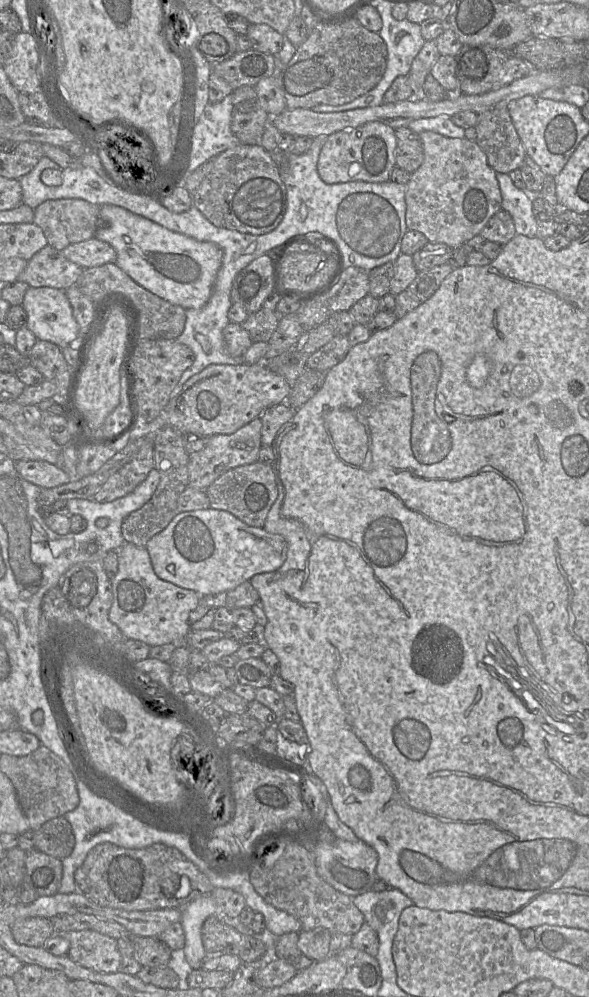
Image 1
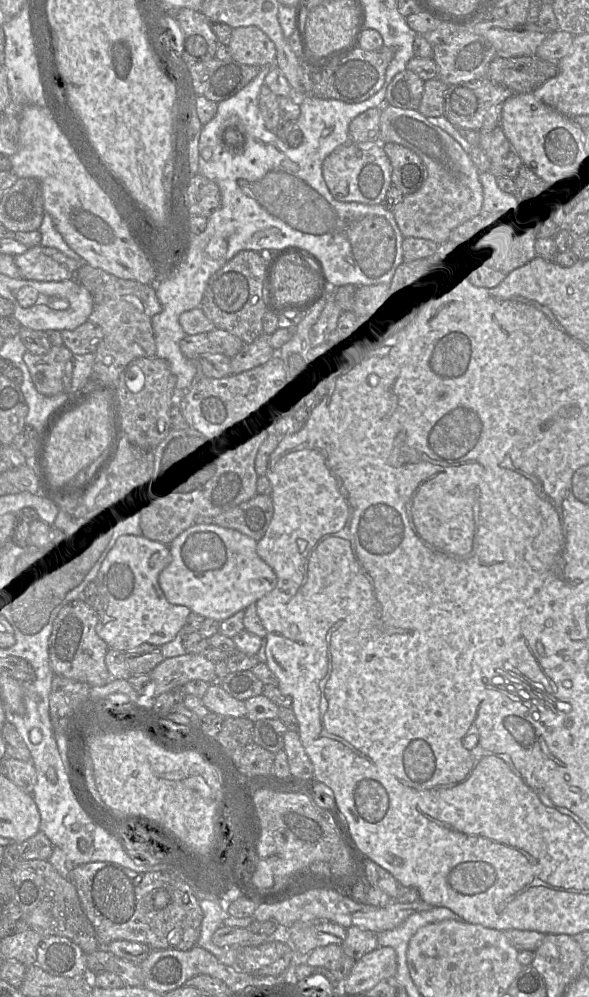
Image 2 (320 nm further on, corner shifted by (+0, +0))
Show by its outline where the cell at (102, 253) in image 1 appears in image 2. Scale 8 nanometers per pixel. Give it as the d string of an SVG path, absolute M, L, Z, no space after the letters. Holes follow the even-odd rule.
M37 245L20 255L15 263L21 278L34 281L62 281L73 279L79 262L53 247Z

